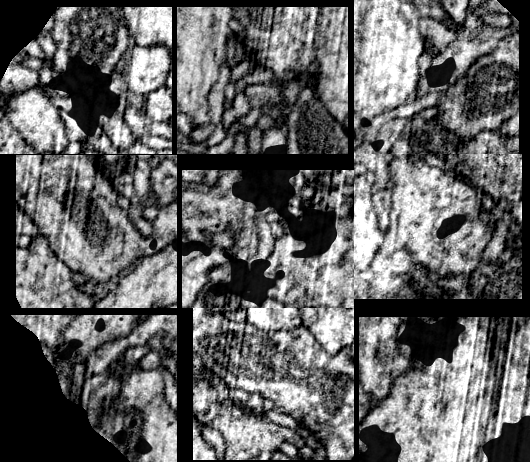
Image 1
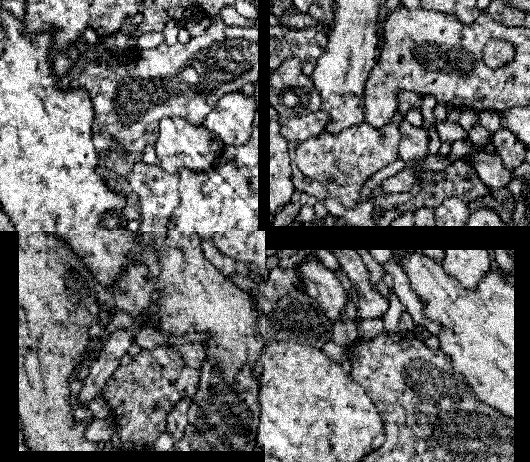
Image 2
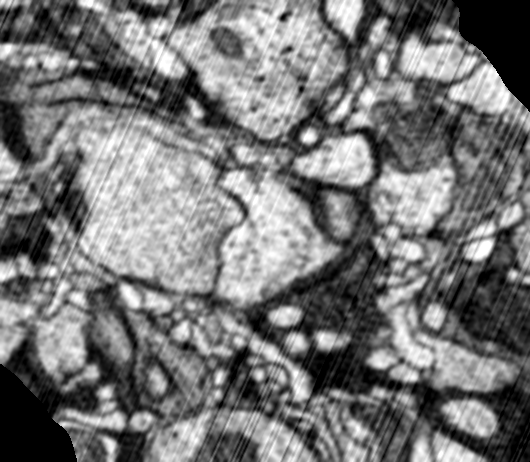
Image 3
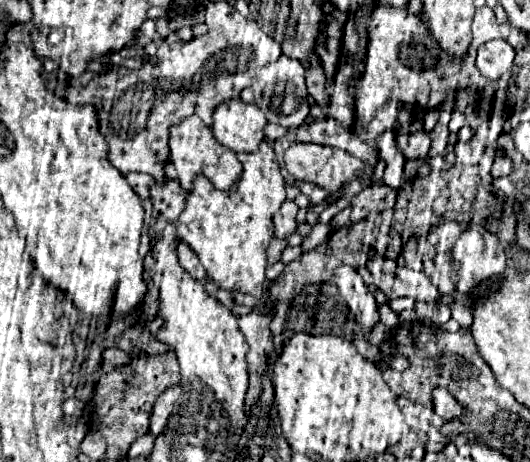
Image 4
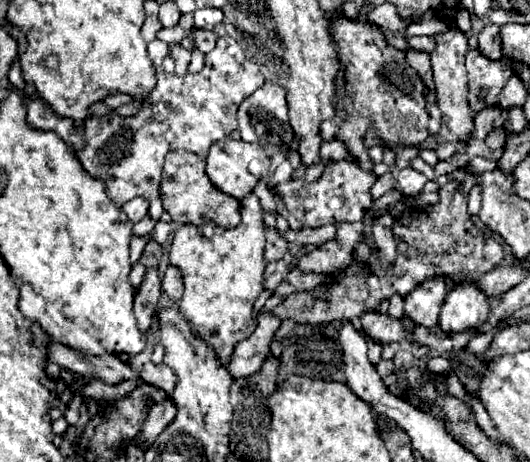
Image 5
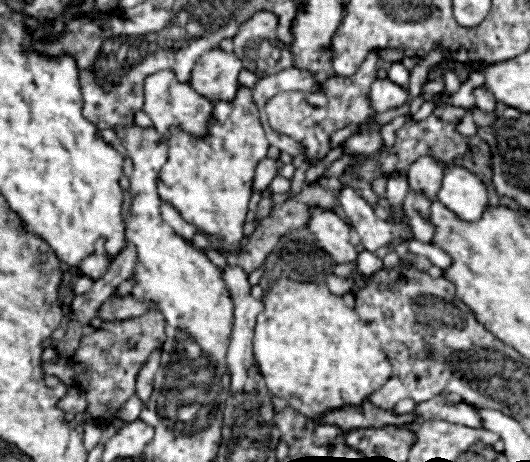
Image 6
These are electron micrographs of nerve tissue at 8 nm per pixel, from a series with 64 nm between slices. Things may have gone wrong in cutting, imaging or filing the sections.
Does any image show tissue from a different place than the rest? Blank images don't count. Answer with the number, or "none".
3

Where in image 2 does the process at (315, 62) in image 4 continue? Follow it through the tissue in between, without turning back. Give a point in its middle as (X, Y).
(131, 93)

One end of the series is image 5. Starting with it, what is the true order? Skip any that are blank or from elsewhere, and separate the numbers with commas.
5, 4, 6, 2, 1

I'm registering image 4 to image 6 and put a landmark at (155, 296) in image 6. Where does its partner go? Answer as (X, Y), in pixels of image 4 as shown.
(171, 340)

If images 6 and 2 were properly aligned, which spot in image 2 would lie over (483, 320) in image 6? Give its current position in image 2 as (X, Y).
(481, 392)

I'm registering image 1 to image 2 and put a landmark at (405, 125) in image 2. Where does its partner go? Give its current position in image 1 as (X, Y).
(163, 197)

